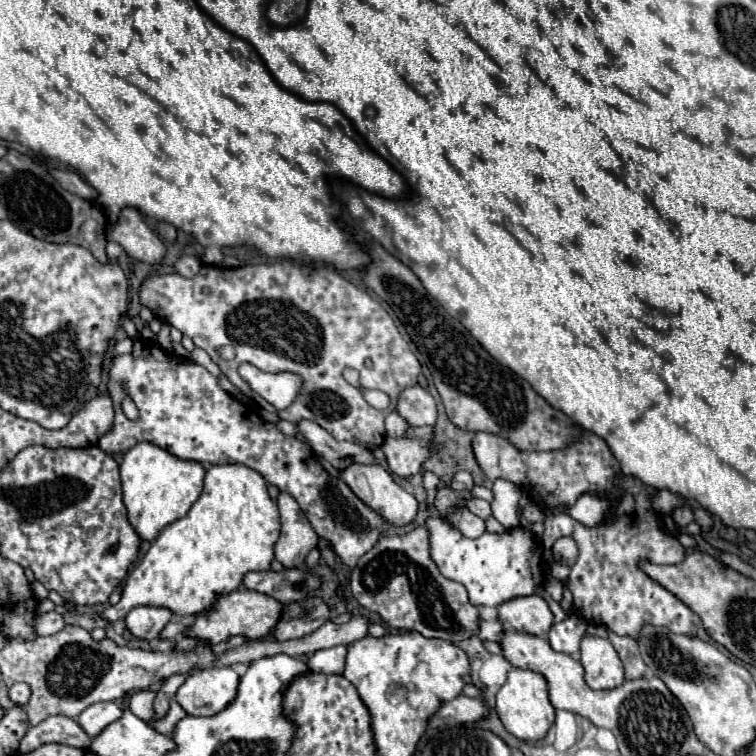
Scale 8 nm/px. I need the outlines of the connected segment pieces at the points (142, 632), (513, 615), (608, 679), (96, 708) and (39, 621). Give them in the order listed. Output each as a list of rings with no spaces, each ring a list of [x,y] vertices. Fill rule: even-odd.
[[[135,607],[127,613],[125,623],[131,635],[151,641],[159,637],[161,629],[169,623],[171,615],[173,613],[165,607]]]
[[[539,595],[513,597],[501,603],[497,609],[499,609],[499,621],[519,633],[541,637],[553,625],[553,613]]]
[[[585,635],[581,639],[581,665],[591,689],[613,689],[625,681],[623,663],[609,639]]]
[[[105,701],[105,703],[95,703],[89,705],[79,717],[79,725],[85,729],[85,733],[89,737],[95,737],[97,733],[101,733],[101,729],[113,721],[117,721],[123,715],[121,707],[115,701]]]
[[[57,611],[43,613],[43,615],[39,615],[39,617],[35,619],[35,631],[37,631],[37,635],[55,635],[55,633],[59,633],[63,627],[65,627],[63,615],[57,613]]]

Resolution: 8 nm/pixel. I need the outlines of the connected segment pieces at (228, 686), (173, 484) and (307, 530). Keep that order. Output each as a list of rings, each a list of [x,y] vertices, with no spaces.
[[[203,669],[187,675],[183,685],[175,693],[175,701],[189,715],[209,715],[217,709],[225,709],[237,693],[239,675],[231,669]]]
[[[137,443],[135,447],[131,447],[125,453],[119,469],[127,519],[141,541],[153,541],[161,529],[185,517],[185,513],[201,495],[205,477],[205,469],[201,463],[177,459],[175,455],[153,443]]]
[[[281,493],[277,505],[281,511],[281,537],[275,545],[275,559],[281,561],[287,569],[299,567],[305,555],[317,547],[319,537],[313,533],[309,521],[303,519],[301,509],[291,495]]]

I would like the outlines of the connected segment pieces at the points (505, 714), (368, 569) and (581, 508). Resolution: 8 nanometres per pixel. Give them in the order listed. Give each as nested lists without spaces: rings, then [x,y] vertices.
[[[513,667],[507,673],[507,681],[497,693],[495,713],[499,715],[503,727],[513,737],[517,737],[521,741],[531,741],[531,743],[541,741],[555,721],[555,709],[549,701],[545,679],[539,673],[533,673],[529,669],[517,669],[517,667]]]
[[[423,527],[381,537],[379,543],[357,561],[349,585],[357,603],[377,613],[393,629],[409,629],[449,643],[477,635],[481,621],[479,611],[475,605],[469,605],[463,585],[437,573],[437,565],[433,565],[429,557],[429,533],[425,533]]]
[[[585,493],[577,499],[577,503],[571,509],[565,509],[565,511],[569,515],[573,515],[579,523],[583,523],[587,527],[593,527],[607,517],[609,507],[611,507],[611,501],[607,501],[603,495]]]

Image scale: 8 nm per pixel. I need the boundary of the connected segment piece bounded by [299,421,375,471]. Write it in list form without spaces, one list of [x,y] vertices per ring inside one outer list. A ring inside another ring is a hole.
[[[301,421],[299,433],[307,439],[307,443],[313,447],[313,451],[317,455],[321,455],[325,461],[329,461],[339,471],[349,467],[349,463],[363,463],[363,465],[375,463],[375,457],[371,455],[369,449],[365,449],[357,443],[337,441],[335,437],[331,437],[325,429],[321,429],[313,421]]]

